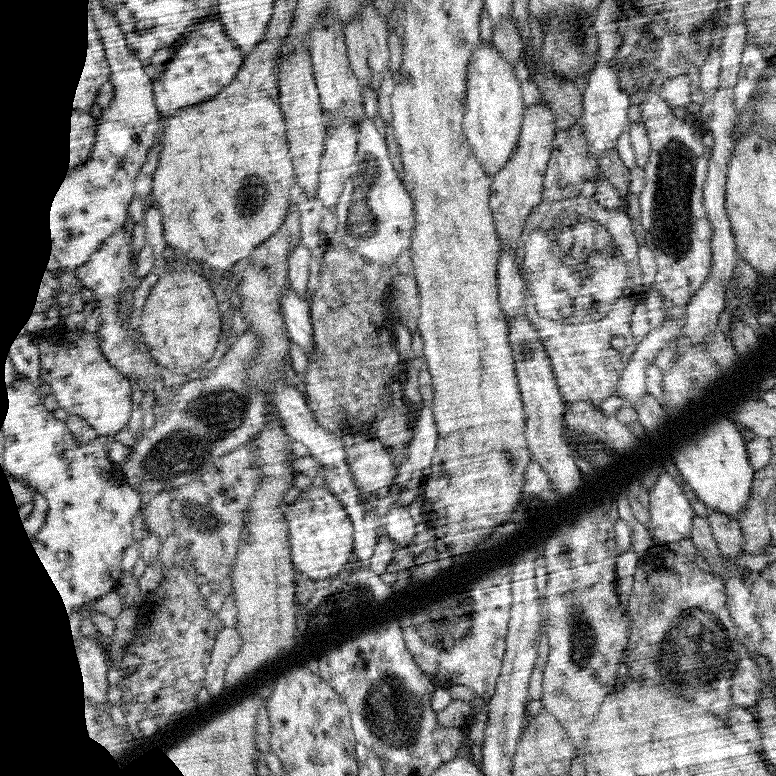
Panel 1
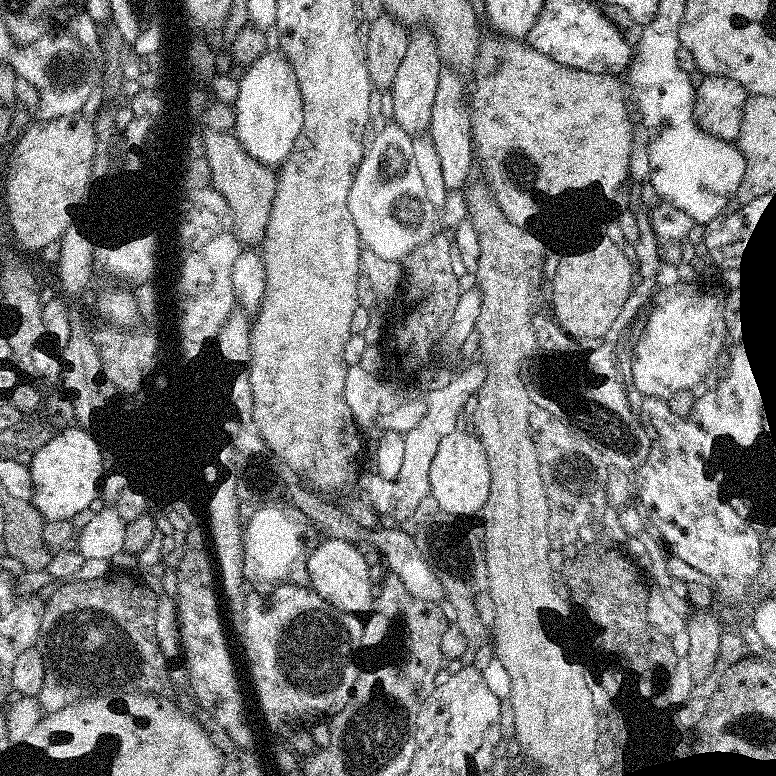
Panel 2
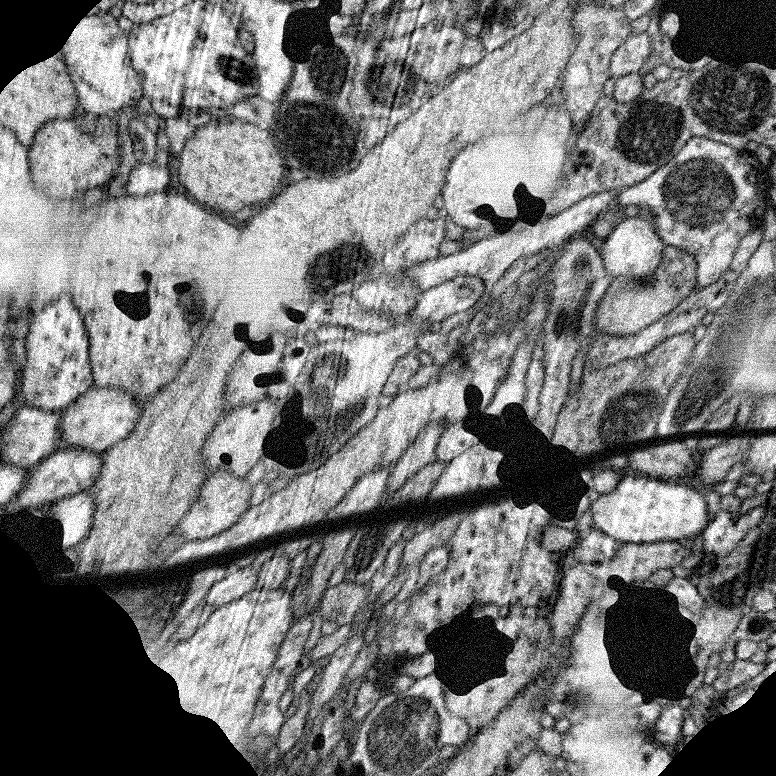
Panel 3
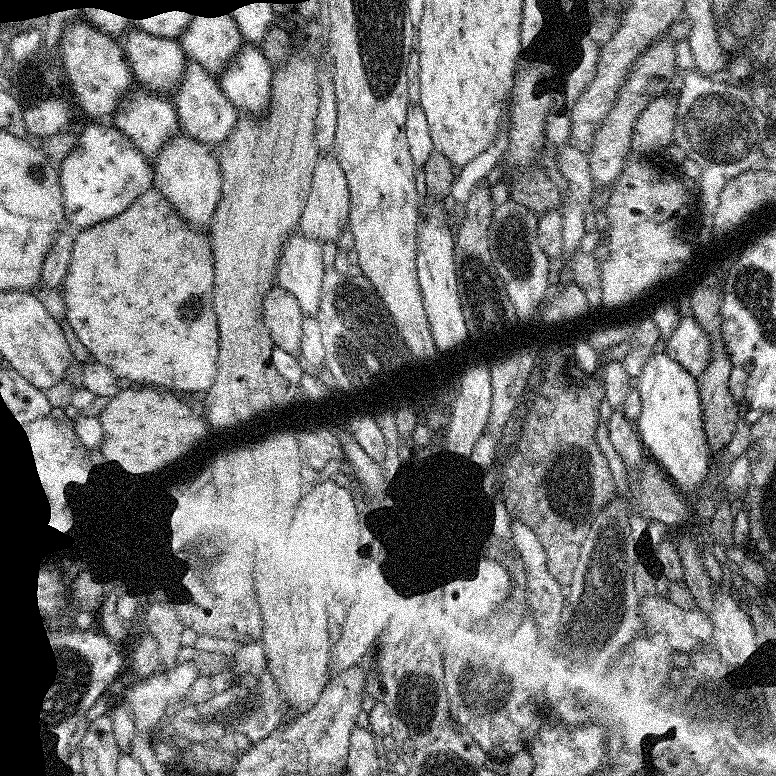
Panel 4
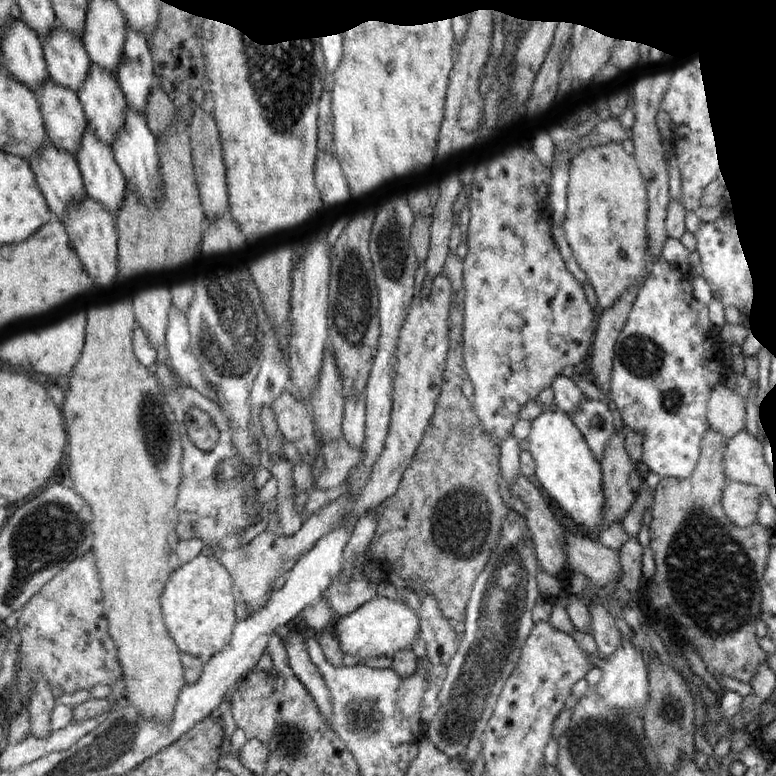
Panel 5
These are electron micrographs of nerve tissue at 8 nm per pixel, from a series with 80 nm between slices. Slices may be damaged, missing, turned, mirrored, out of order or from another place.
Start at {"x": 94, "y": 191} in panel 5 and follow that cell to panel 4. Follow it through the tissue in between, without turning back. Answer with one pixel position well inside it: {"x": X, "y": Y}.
{"x": 207, "y": 113}

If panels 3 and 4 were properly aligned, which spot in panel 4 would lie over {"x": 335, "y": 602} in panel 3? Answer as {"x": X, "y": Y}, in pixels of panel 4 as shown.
{"x": 513, "y": 174}

